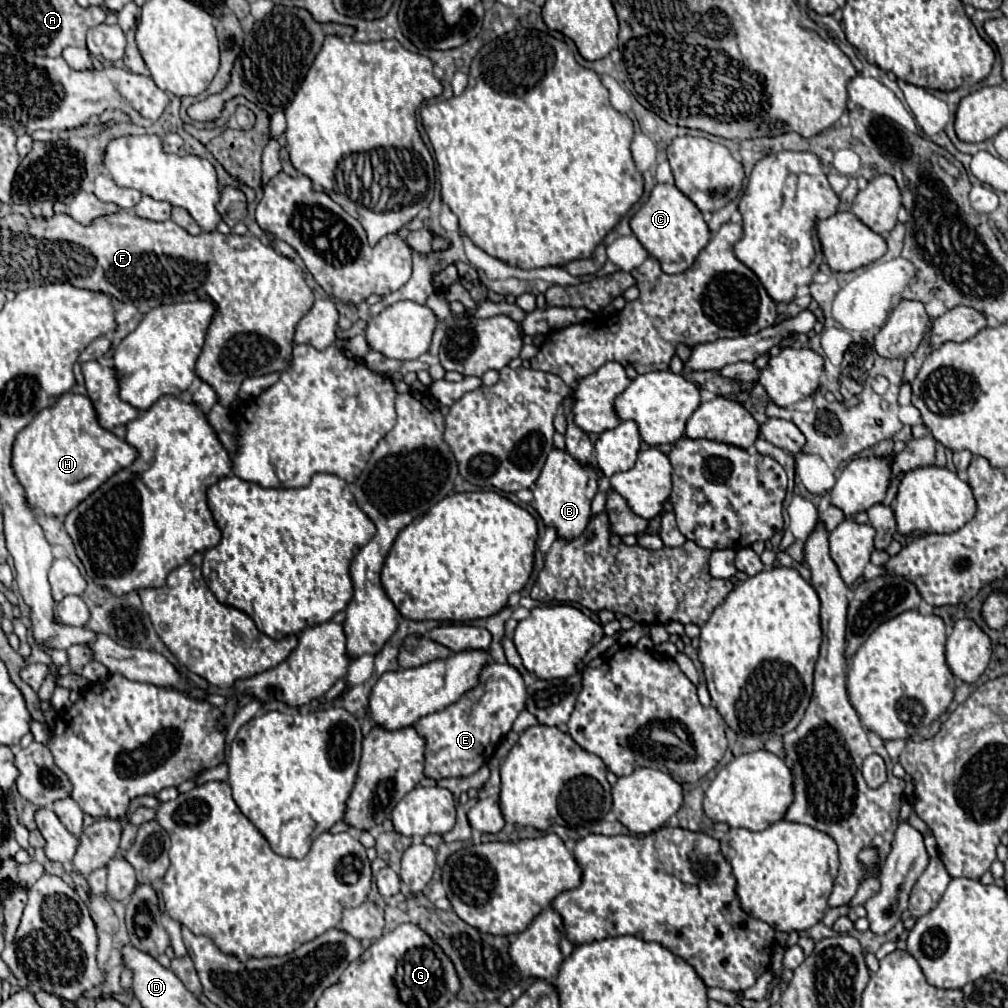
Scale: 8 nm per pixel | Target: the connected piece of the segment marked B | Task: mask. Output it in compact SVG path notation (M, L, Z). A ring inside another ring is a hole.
M552 449L538 481L532 487L534 497L532 497L530 505L538 511L542 523L546 527L554 527L556 535L560 539L572 541L572 539L580 537L590 523L590 503L592 503L594 495L598 493L596 479L598 479L598 471L594 467L580 465L566 451Z

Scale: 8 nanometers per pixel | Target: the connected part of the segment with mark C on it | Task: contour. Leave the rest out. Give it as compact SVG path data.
M656 185L648 201L630 219L630 227L644 249L660 263L664 273L686 271L710 241L710 229L702 219L702 213L682 191L676 189L676 185Z

